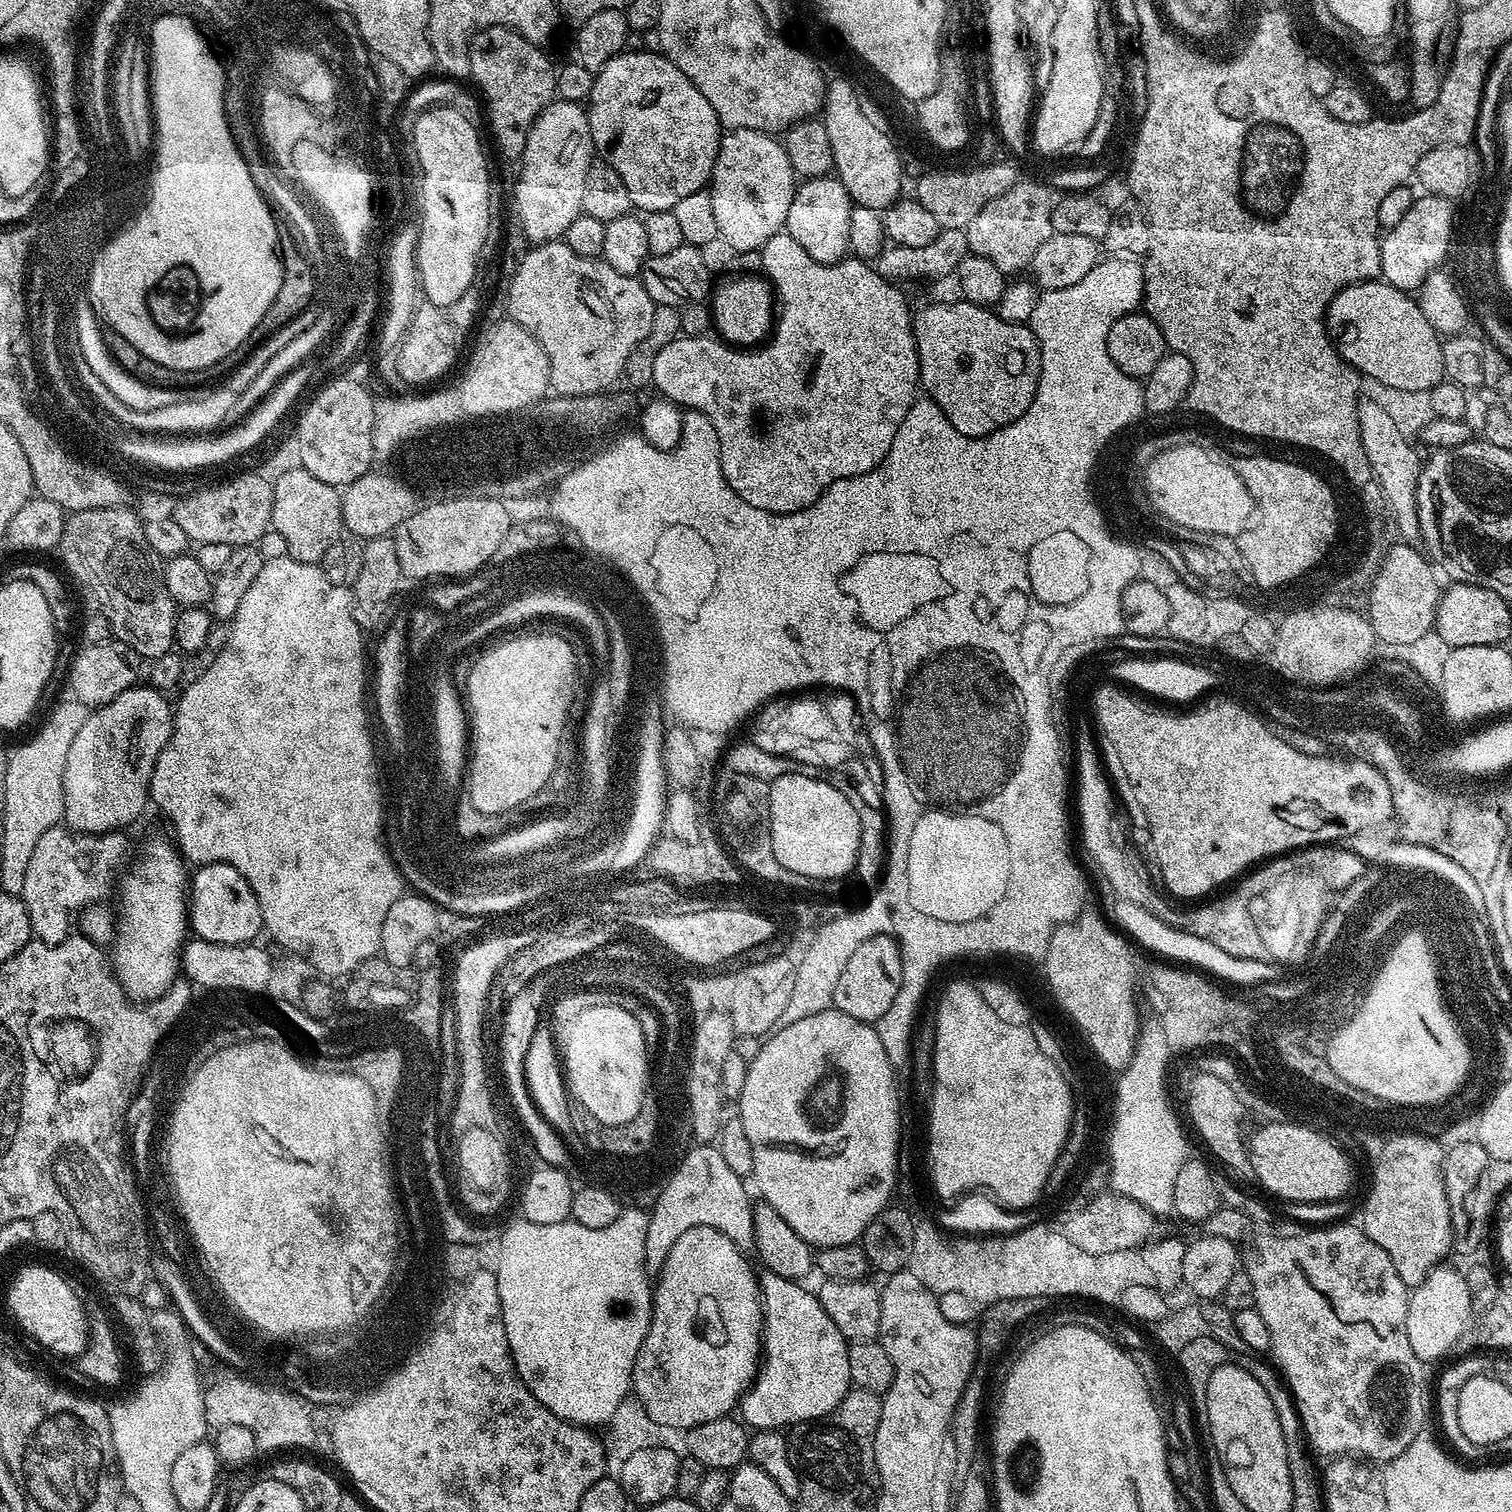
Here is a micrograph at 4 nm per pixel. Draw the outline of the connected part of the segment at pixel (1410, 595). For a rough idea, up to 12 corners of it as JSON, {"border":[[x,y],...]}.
{"border":[[1411,543],[1389,556],[1372,593],[1381,645],[1431,633],[1442,584]]}

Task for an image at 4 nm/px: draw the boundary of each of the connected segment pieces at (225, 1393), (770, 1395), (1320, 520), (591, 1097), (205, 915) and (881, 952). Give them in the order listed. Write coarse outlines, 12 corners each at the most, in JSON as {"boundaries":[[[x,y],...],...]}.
{"boundaries":[[[230,1374],[204,1388],[209,1429],[246,1426],[264,1448],[304,1448],[309,1405]],[[767,1270],[752,1430],[830,1414],[849,1341],[812,1288]],[[1272,456],[1231,466],[1254,505],[1244,556],[1278,584],[1338,540],[1336,496]],[[615,1008],[580,1016],[562,1062],[596,1124],[636,1115],[644,1048]],[[229,864],[191,873],[199,939],[253,943],[264,926],[250,882]],[[869,938],[850,954],[832,1007],[875,1022],[902,986],[900,948]]]}

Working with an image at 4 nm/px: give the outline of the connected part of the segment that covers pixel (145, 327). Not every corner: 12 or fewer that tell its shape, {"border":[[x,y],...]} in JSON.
{"border":[[158,16],[147,210],[96,253],[97,317],[197,372],[282,270],[226,71]]}

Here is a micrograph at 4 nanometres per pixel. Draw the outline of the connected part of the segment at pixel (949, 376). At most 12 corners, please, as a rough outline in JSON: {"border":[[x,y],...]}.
{"border":[[956,298],[915,313],[919,387],[962,436],[1022,418],[1027,323]]}

